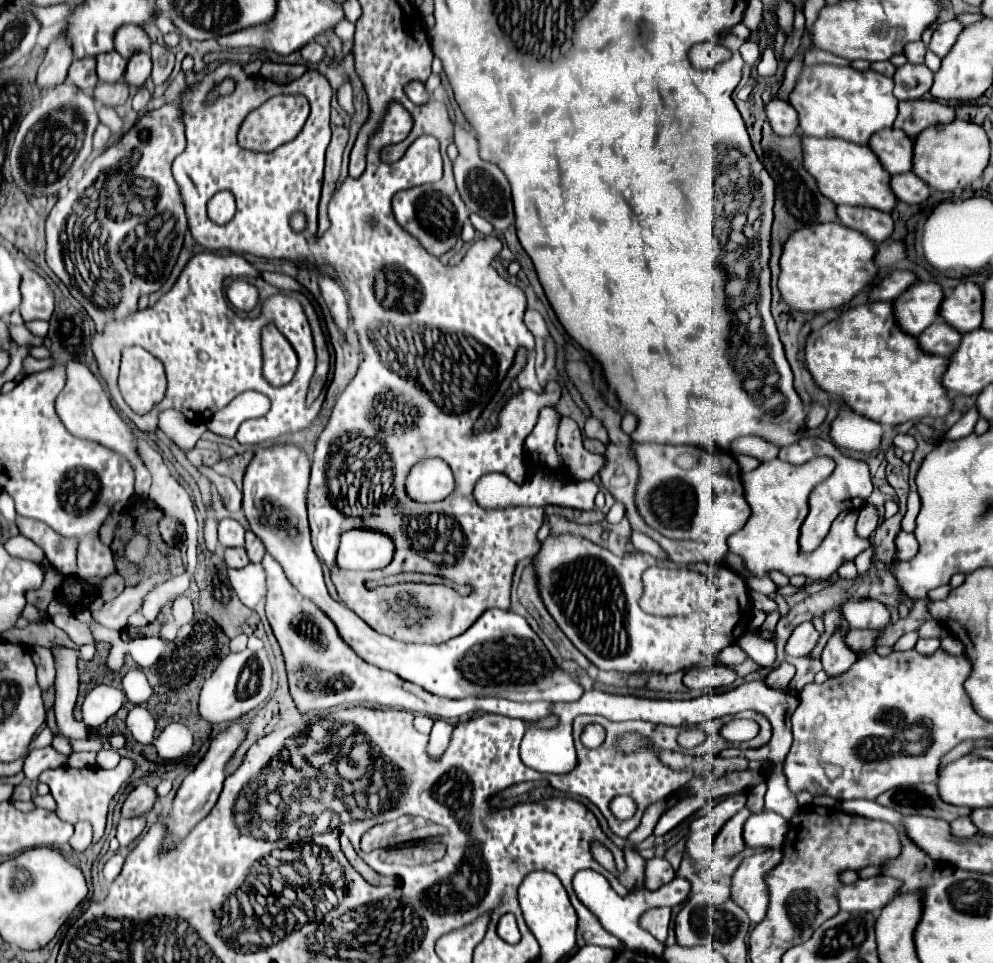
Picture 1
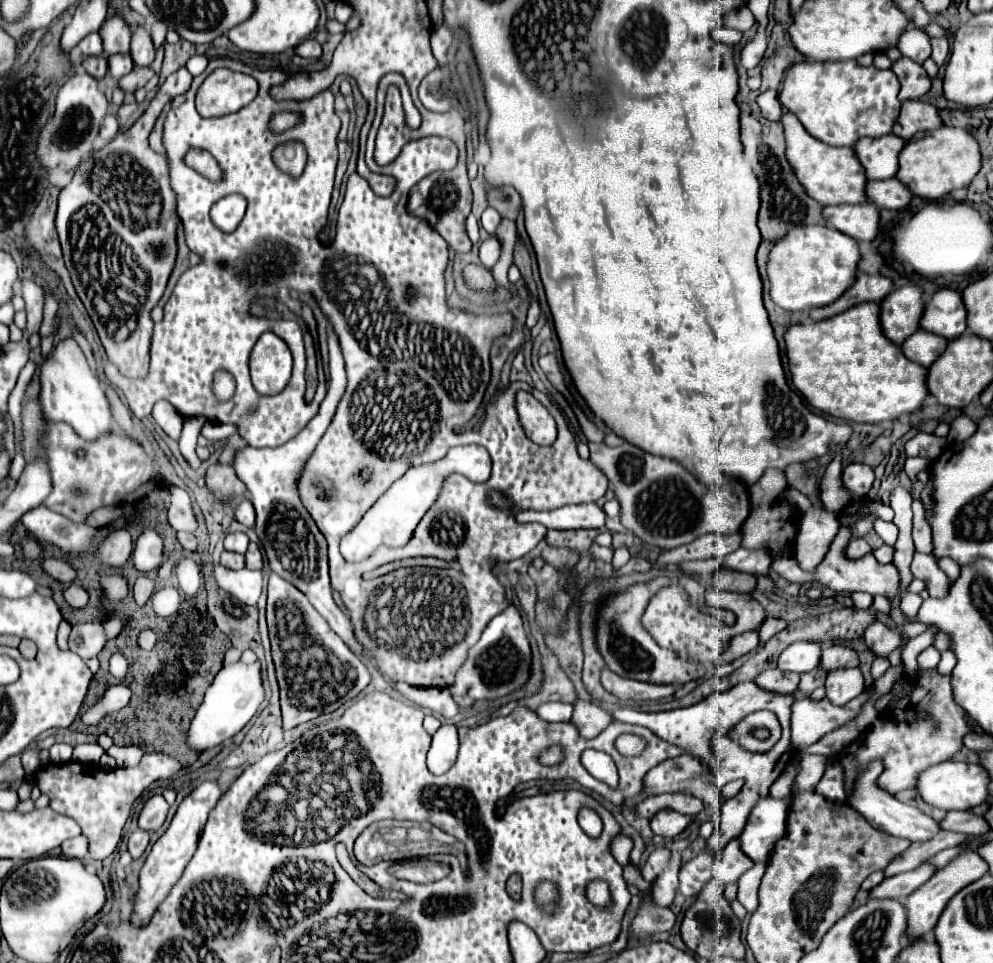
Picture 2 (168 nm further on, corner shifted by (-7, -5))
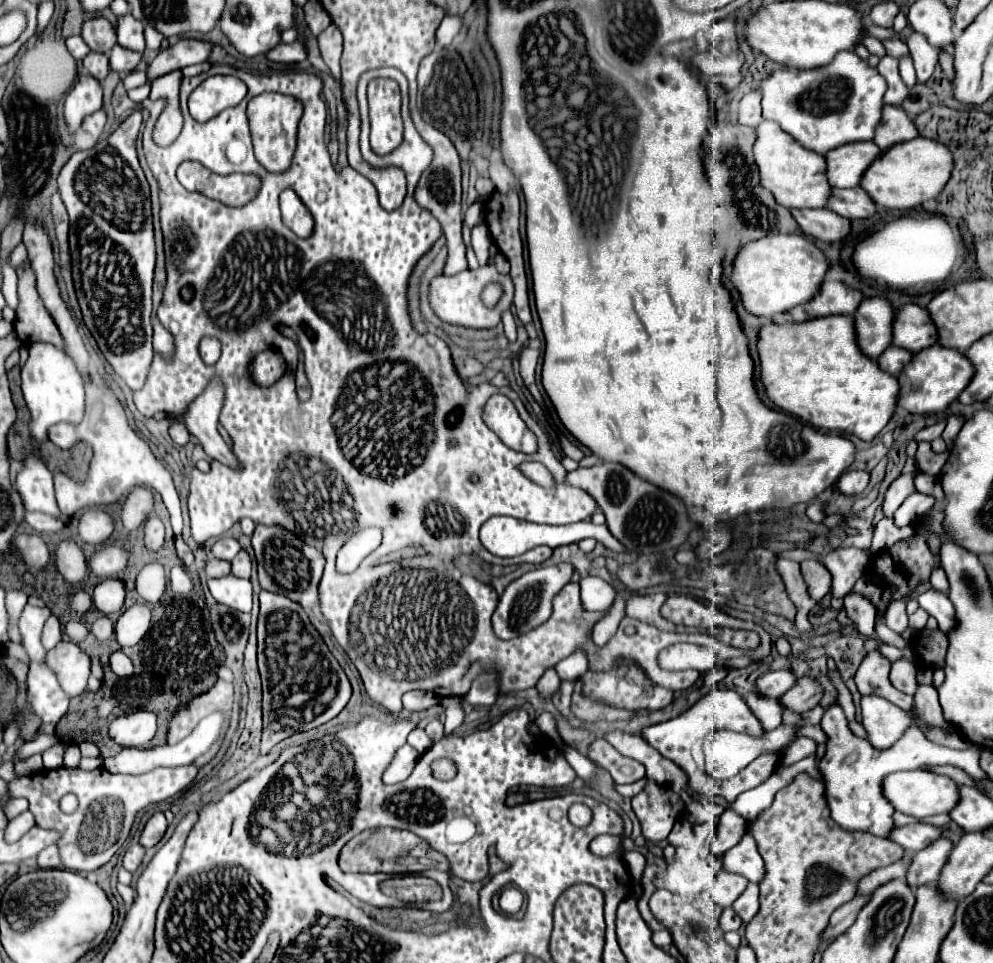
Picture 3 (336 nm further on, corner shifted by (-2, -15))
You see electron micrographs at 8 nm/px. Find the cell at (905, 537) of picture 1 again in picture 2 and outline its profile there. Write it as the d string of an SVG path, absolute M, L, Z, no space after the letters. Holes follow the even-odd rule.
M914 553L914 561L910 565L912 575L916 579L922 579L926 583L926 591L930 597L946 597L950 591L952 581L946 577L946 573L936 565L936 559L932 555Z

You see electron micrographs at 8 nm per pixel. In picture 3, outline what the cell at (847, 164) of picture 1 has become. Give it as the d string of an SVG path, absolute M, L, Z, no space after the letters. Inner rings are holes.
M763 121L757 127L757 143L753 147L755 163L761 171L761 185L769 189L777 203L789 209L813 209L813 207L827 207L829 201L829 181L825 179L825 157L817 155L801 147L791 135L785 135L781 127L773 121Z

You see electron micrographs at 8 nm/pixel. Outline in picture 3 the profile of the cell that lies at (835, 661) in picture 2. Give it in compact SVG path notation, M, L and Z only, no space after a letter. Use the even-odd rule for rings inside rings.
M805 675L801 677L793 689L789 693L785 693L779 701L785 705L785 707L791 707L793 711L797 713L803 713L803 711L809 711L811 707L815 707L821 697L823 697L825 689L823 685L819 683L819 679L811 677L811 675Z

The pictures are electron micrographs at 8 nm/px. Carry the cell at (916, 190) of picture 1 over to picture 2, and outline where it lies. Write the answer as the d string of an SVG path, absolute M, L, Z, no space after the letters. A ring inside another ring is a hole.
M886 179L886 181L868 181L866 197L880 209L902 209L910 203L912 193L908 193L908 189L900 181Z

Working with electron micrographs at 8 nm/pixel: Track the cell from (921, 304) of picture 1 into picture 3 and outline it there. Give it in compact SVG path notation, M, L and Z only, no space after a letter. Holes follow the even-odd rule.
M869 297L859 305L855 313L855 331L857 343L867 357L877 359L889 347L889 339L893 339L893 315L893 305L883 297Z

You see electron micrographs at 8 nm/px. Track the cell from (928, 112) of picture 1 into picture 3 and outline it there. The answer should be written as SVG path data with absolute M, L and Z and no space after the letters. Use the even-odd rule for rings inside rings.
M885 105L883 107L883 117L881 117L881 123L875 131L873 141L885 151L891 145L909 141L913 137L919 137L919 131L917 131L917 125L913 123L913 119L901 107Z

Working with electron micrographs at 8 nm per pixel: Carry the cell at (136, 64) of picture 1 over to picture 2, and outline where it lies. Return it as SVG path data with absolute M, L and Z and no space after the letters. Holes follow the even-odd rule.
M136 25L132 29L130 53L132 53L134 63L140 67L148 67L154 61L154 45L150 39L150 31L144 25Z

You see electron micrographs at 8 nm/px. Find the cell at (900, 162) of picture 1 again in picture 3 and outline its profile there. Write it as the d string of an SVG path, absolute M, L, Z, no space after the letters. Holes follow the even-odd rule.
M873 141L849 143L827 153L827 177L831 187L859 187L869 165L881 155Z

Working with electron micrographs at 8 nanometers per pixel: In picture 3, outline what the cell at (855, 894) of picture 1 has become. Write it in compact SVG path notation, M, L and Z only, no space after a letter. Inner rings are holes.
M937 839L931 843L927 849L915 853L909 871L907 871L907 881L911 889L917 889L919 885L933 885L939 881L939 873L943 865L947 863L949 851L953 843L949 839Z

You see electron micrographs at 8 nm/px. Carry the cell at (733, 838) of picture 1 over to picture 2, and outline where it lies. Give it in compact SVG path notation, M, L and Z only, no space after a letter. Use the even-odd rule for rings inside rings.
M738 839L730 841L724 851L718 853L714 863L714 877L726 883L736 883L754 863L738 849Z

